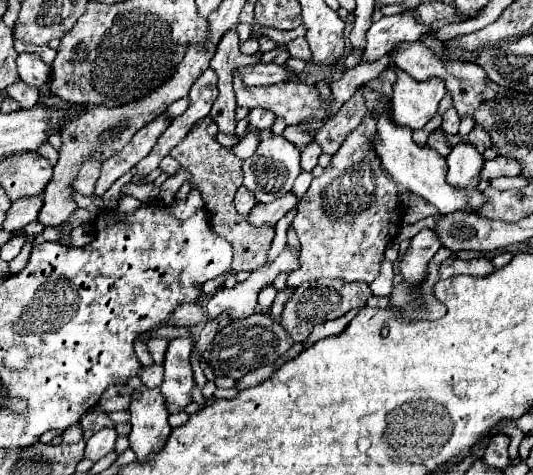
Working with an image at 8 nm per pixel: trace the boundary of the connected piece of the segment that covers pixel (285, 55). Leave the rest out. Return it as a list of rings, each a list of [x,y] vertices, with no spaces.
[[[277,47],[277,49],[269,51],[269,53],[263,53],[263,55],[259,57],[259,63],[275,63],[275,65],[285,65],[285,61],[287,61],[287,59],[289,59],[289,51],[287,51],[287,49]]]

